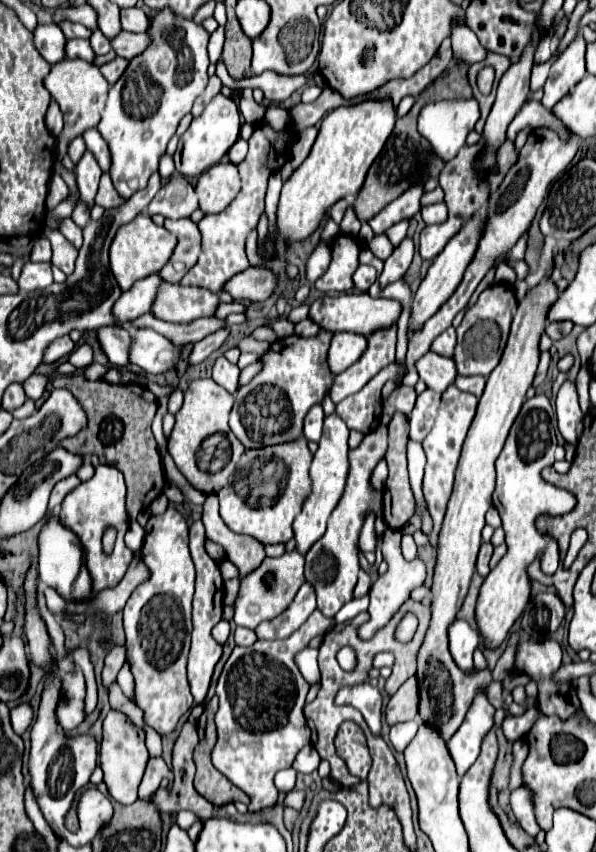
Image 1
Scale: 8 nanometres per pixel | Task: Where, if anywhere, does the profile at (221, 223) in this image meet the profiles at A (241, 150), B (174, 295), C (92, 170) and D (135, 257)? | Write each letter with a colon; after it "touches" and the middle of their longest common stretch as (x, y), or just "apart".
A: touches (246, 155)
B: touches (198, 286)
C: apart
D: apart

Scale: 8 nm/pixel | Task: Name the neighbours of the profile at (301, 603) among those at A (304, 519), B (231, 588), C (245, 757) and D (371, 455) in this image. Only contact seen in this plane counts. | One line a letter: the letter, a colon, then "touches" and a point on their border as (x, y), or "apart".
A: apart
B: apart
C: touches (292, 633)
D: touches (314, 592)

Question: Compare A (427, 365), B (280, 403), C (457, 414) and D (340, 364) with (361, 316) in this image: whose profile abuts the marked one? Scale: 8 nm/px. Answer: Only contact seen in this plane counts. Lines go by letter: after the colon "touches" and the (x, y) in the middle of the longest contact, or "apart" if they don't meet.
A: apart
B: touches (327, 330)
C: apart
D: touches (352, 331)

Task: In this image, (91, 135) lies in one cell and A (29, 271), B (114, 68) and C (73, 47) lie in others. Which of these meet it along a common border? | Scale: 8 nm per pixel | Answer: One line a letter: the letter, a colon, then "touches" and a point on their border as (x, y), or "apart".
A: apart
B: apart
C: apart

